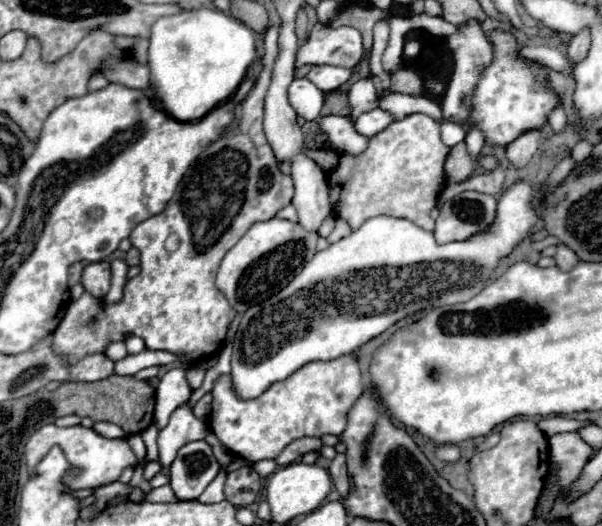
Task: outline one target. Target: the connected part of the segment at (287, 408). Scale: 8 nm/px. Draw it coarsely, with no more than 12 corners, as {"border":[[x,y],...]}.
{"border":[[353,356],[309,362],[255,400],[231,374],[207,424],[259,462],[339,436],[361,392]]}

